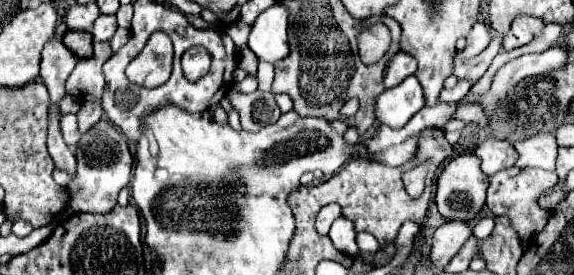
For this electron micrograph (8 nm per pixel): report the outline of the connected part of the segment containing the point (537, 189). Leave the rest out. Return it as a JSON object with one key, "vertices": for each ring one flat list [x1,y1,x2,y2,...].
{"vertices":[[515,166,501,170,491,176,491,184,487,190,487,208,495,216,507,216,511,220,511,224,515,226,515,232,519,234,519,238,529,240,535,234,539,234,539,230,543,230,543,226,547,226,549,212,539,206,539,198,545,190,553,188,555,184,557,184,555,172,537,170,537,168,523,168,521,170]]}

